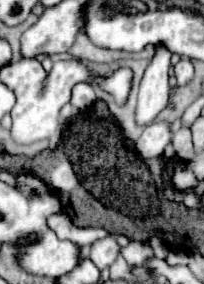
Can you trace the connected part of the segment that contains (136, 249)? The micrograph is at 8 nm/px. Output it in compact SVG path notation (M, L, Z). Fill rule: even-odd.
M128 241L126 247L120 247L120 253L128 265L142 265L146 259L152 257L150 247L140 241Z

